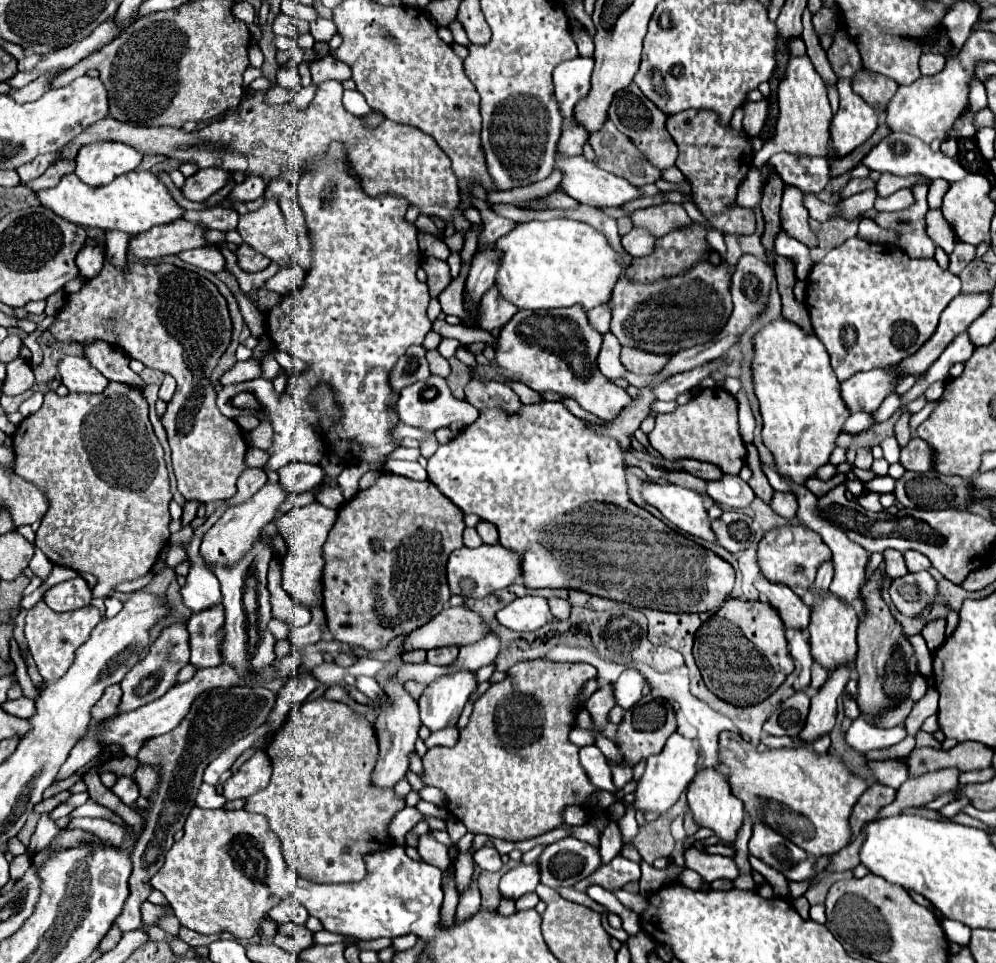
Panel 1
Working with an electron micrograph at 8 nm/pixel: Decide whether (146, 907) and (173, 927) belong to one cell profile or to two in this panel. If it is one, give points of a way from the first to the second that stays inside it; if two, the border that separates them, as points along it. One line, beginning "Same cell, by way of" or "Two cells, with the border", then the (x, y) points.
Two cells, with the border (156, 927), (158, 919), (160, 919), (160, 917), (163, 916), (163, 914), (172, 913)

